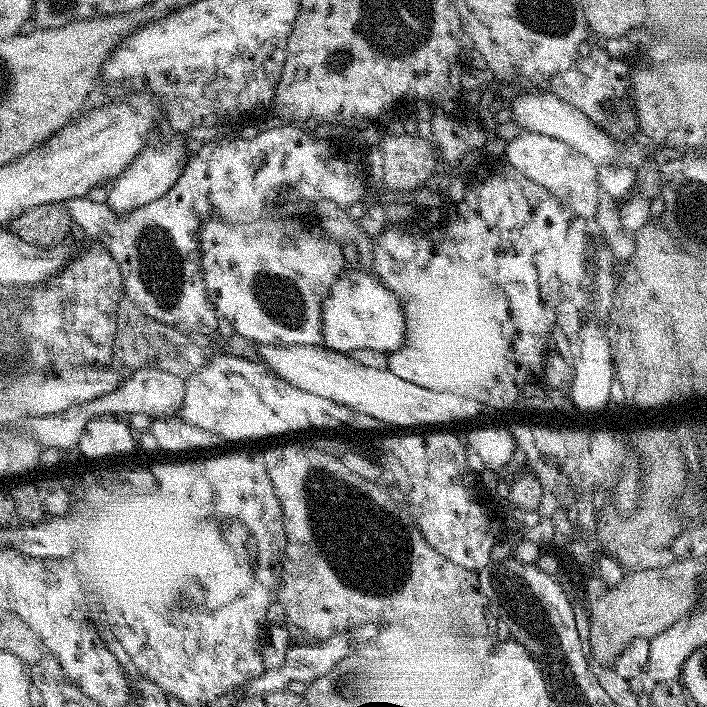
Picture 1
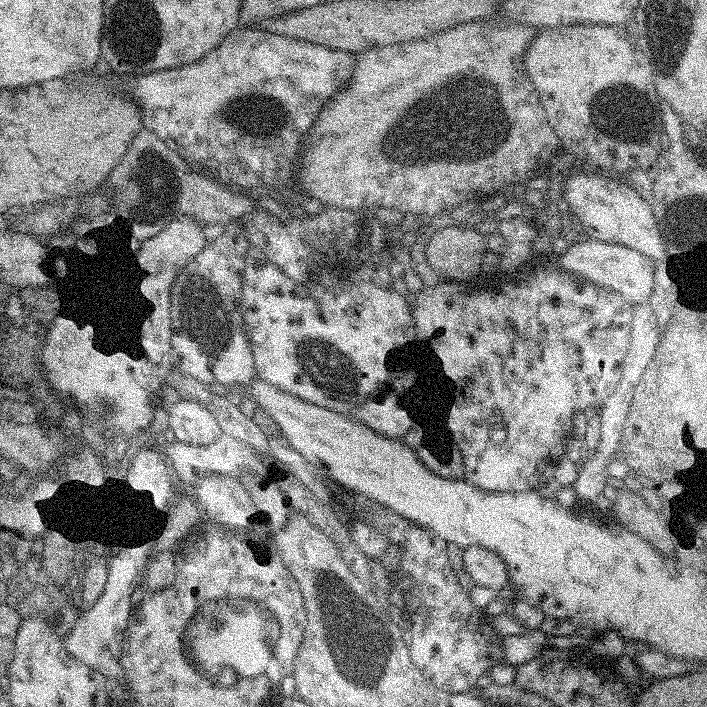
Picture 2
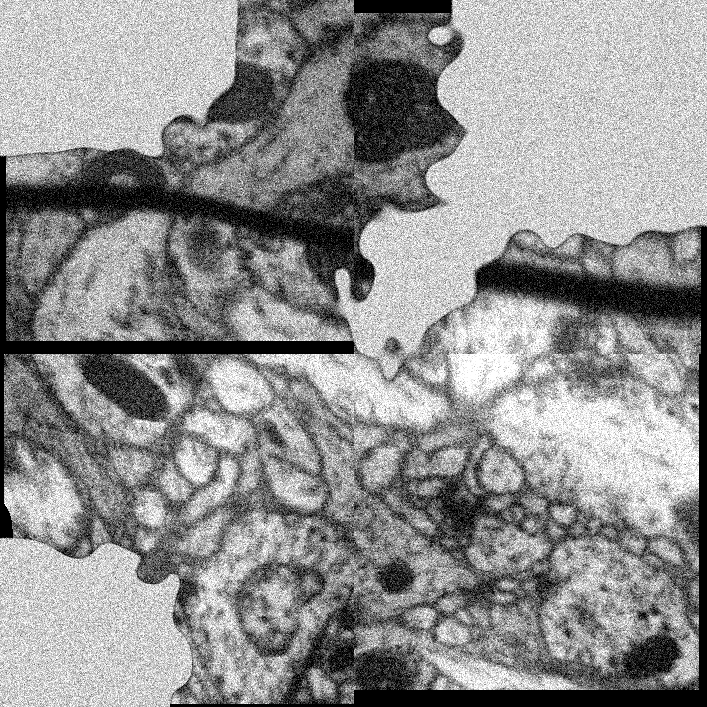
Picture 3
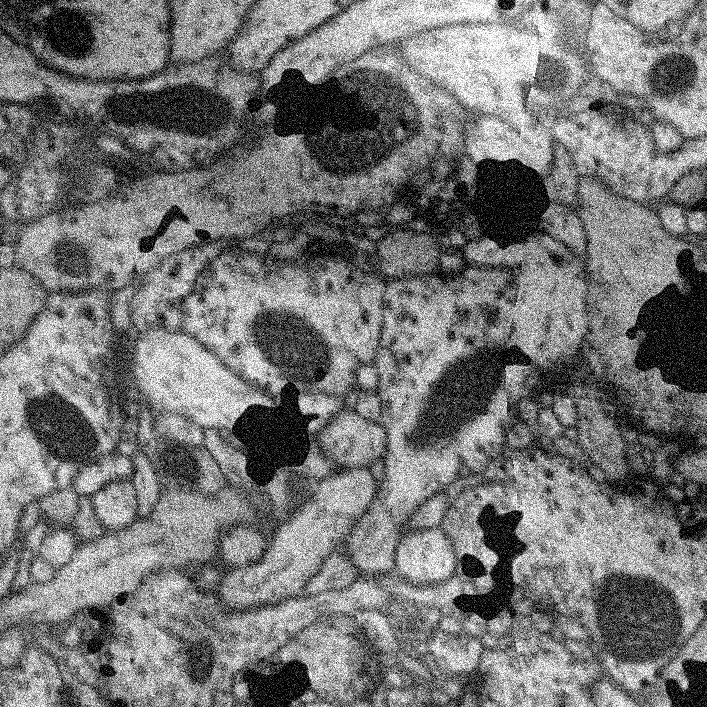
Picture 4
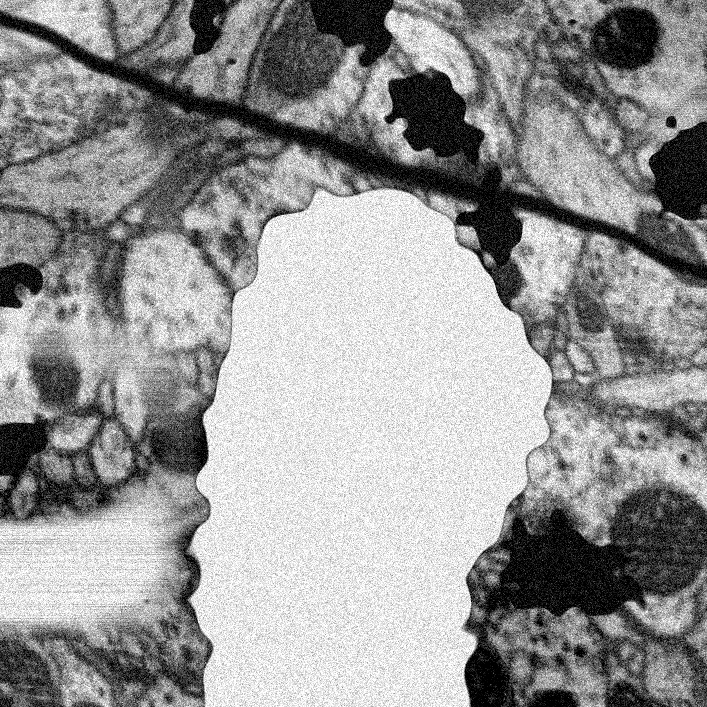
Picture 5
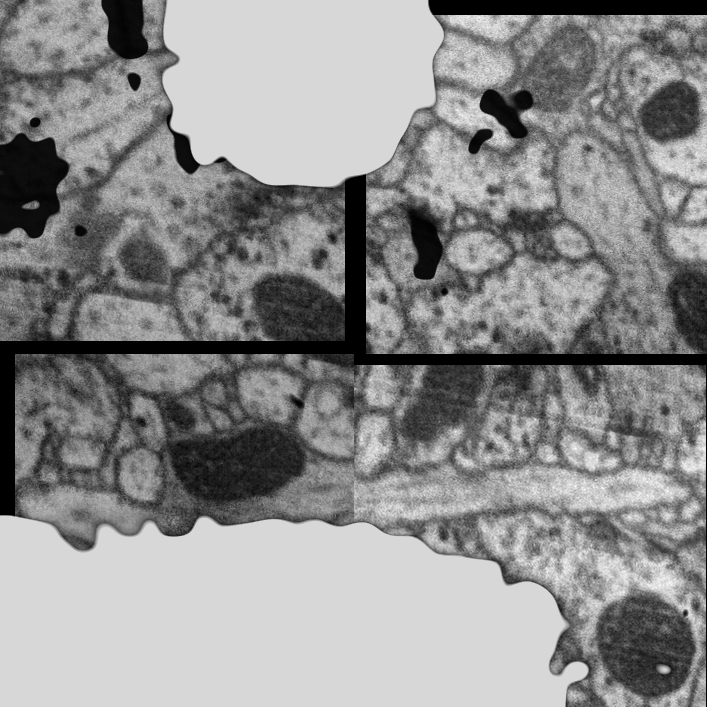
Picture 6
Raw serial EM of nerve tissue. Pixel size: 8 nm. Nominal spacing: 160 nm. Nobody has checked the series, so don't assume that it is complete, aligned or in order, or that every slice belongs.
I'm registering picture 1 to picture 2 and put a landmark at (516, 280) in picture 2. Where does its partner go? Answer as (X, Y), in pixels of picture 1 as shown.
(462, 196)

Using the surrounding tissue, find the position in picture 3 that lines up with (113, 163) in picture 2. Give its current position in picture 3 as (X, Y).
(85, 176)

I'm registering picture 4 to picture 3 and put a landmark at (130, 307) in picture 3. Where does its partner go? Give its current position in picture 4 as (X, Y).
(85, 360)

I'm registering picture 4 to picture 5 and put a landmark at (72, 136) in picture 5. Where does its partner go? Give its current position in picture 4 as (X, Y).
(81, 196)

